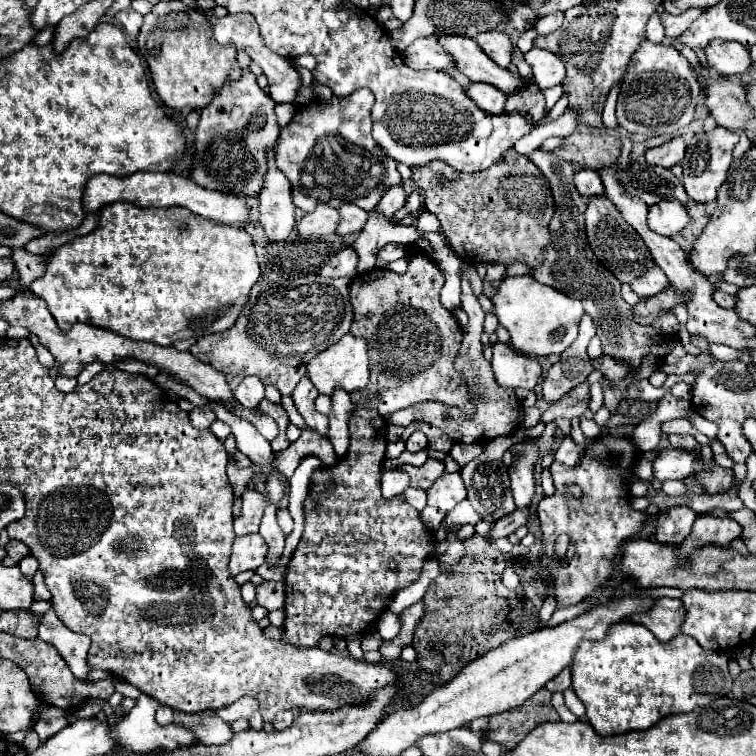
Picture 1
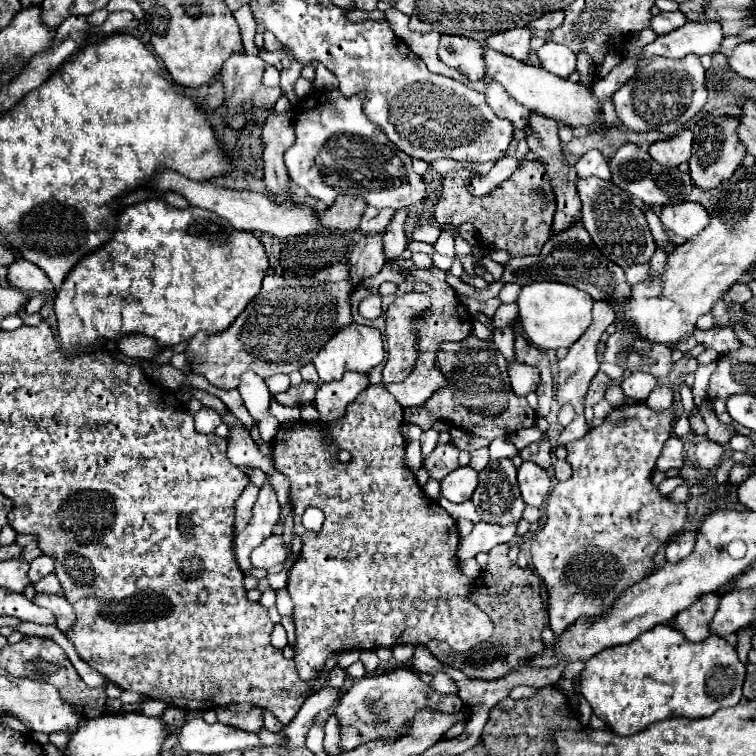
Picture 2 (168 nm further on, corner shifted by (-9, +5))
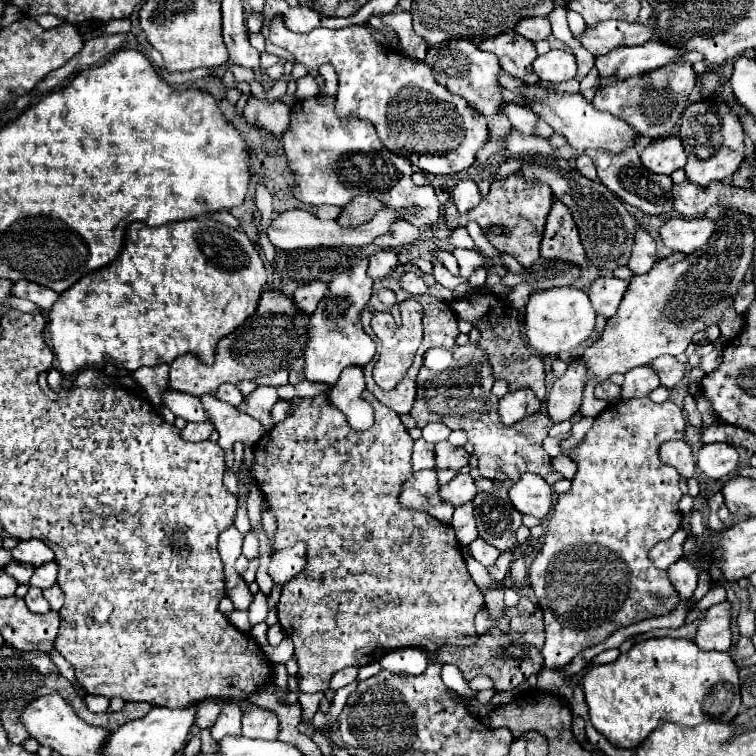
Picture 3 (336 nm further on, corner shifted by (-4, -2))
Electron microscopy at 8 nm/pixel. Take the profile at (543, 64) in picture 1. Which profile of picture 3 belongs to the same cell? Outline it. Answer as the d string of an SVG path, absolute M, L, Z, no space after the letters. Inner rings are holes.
M551 50L543 56L537 56L533 62L533 72L539 76L539 80L549 82L565 82L575 78L575 56L567 50Z

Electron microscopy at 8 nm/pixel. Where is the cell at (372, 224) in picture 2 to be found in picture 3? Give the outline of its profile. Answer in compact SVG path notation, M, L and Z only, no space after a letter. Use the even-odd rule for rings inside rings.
M397 222L391 232L387 232L385 236L379 236L375 240L375 246L379 248L399 248L412 245L420 236L420 231L417 227L409 224L409 222Z

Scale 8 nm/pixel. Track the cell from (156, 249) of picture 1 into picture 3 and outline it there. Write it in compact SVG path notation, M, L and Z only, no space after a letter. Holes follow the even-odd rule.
M197 218L197 220L183 220L183 222L171 222L159 228L151 228L143 222L133 222L127 228L127 238L125 238L125 246L119 254L119 258L115 262L111 262L107 268L101 268L97 272L87 274L85 278L81 278L79 282L75 282L67 292L63 292L59 296L59 300L53 304L51 312L49 312L49 330L51 330L51 344L53 344L53 352L59 360L59 368L65 376L73 376L85 368L91 366L99 366L99 364L113 364L117 368L123 370L137 370L141 366L157 366L157 364L171 364L175 358L183 356L183 354L193 354L197 356L203 364L211 364L215 360L215 350L217 350L217 342L221 340L221 336L231 334L235 328L239 328L239 324L243 324L257 308L259 298L265 290L267 284L267 272L265 272L265 264L259 256L259 252L255 250L255 246L251 244L251 240L247 238L245 232L233 230L221 222L215 222L211 218Z

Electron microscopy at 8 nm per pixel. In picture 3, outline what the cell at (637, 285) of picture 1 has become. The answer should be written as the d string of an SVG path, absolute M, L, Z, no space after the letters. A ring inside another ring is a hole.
M637 224L635 244L633 244L633 252L631 252L631 260L627 262L627 268L631 270L633 276L645 274L653 268L655 260L657 260L655 240L649 236L649 232L641 224Z

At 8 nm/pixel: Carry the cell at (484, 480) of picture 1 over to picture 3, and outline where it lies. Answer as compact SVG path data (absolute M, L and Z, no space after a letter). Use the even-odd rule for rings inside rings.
M493 490L473 498L479 536L499 548L501 552L511 552L517 546L515 532L521 526L521 514L509 502L507 490Z

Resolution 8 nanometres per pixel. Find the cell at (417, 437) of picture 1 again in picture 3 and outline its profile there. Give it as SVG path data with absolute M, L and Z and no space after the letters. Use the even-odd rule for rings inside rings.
M419 438L415 440L413 446L413 470L417 472L423 468L435 468L435 452L433 452L433 444Z

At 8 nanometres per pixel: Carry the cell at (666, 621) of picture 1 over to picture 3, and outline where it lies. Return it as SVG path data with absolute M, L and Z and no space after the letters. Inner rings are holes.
M721 602L707 610L705 618L699 624L695 644L701 650L719 650L727 652L731 646L731 608L733 604Z

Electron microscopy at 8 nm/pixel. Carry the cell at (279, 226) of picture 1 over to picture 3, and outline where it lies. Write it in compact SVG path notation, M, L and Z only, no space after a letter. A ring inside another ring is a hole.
M249 94L243 116L251 124L257 124L259 128L265 128L275 136L281 136L289 128L289 106L283 104L281 100L269 104L267 100Z

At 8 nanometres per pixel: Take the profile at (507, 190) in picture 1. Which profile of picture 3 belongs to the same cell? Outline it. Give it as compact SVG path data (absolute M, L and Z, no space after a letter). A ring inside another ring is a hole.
M511 174L505 180L495 180L491 184L489 196L483 198L481 204L475 206L467 214L459 214L455 204L453 204L453 200L449 200L447 210L445 210L445 218L447 218L447 228L451 228L451 230L453 230L453 226L467 226L469 220L479 222L481 228L487 228L491 224L505 226L507 234L489 236L489 242L495 248L499 248L501 252L511 254L525 268L529 268L539 258L539 246L541 246L541 238L543 238L543 230L545 230L545 220L547 220L547 214L549 214L551 206L553 206L551 188L547 188L545 184L529 184L529 182L523 180L521 174Z

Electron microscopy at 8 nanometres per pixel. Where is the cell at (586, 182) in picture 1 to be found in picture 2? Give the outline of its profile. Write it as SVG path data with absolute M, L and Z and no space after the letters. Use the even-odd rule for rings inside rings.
M588 151L580 161L574 165L578 177L600 177L600 179L610 179L610 169L608 161L600 151Z

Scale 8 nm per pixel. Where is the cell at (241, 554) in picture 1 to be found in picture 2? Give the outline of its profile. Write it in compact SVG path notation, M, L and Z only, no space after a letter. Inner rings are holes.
M270 535L252 551L252 565L260 569L270 569L276 563L282 563L284 559L286 559L286 551L282 537L278 535Z

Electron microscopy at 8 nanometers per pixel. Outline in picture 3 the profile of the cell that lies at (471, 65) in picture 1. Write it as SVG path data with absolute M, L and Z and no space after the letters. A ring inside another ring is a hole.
M525 86L523 94L535 98L531 110L537 116L543 114L543 120L549 126L553 126L555 132L563 134L567 142L579 152L587 148L605 150L605 152L625 152L629 146L633 146L635 140L641 138L639 134L633 132L631 126L623 124L623 120L611 116L609 112L597 112L581 94L557 94L555 90L539 90L535 86Z

